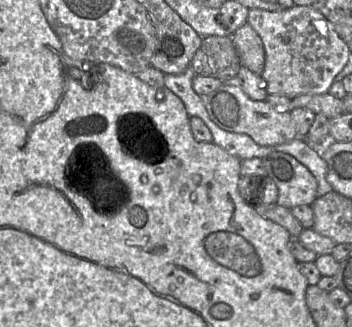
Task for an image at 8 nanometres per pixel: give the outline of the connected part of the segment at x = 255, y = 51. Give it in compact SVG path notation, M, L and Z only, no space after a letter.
M247 22L231 36L241 64L261 76L265 67L265 50L262 39Z

